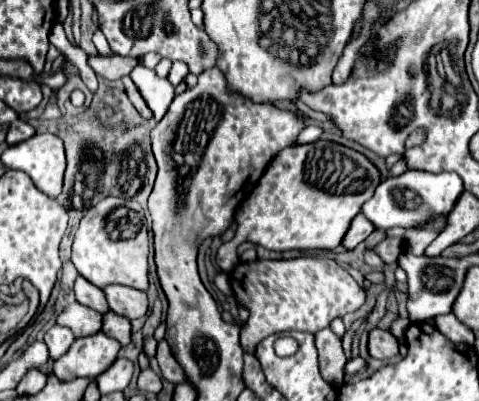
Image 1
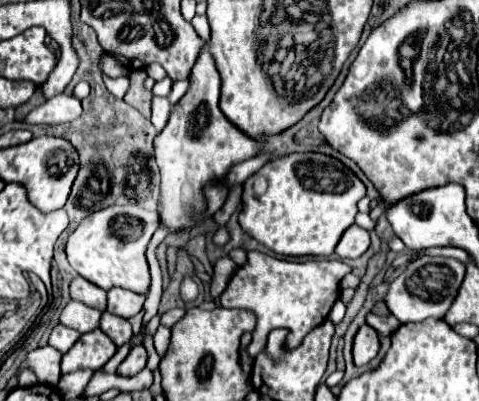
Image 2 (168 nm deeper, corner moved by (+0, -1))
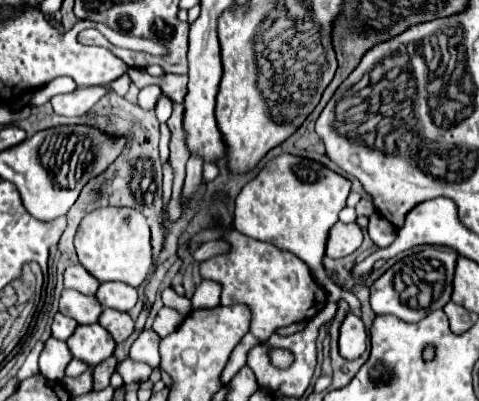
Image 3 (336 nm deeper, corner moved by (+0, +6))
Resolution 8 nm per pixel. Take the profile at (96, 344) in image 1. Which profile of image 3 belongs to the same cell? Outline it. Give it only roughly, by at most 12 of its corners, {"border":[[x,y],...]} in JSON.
{"border":[[100,324],[76,328],[68,348],[76,360],[98,366],[116,342]]}

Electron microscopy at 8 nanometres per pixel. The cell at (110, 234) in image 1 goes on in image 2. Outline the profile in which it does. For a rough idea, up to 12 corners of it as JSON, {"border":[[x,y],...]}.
{"border":[[112,205],[68,237],[70,265],[104,291],[148,293],[156,211]]}

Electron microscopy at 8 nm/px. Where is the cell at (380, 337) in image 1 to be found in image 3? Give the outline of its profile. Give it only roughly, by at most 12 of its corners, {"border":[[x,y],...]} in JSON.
{"border":[[356,314],[340,328],[340,356],[356,360],[364,354],[368,334]]}

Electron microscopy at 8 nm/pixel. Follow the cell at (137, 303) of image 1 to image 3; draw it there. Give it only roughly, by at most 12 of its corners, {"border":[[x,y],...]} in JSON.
{"border":[[124,282],[100,284],[96,298],[104,308],[128,312],[138,290]]}

